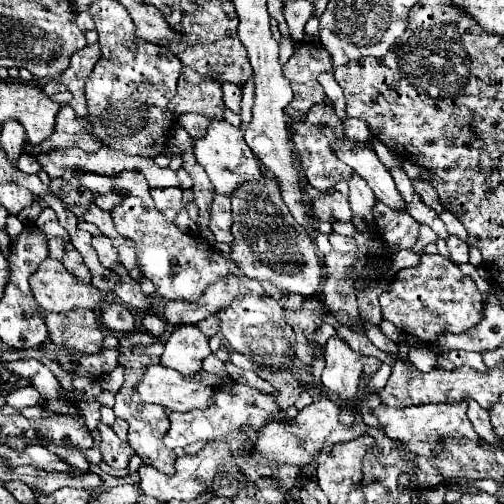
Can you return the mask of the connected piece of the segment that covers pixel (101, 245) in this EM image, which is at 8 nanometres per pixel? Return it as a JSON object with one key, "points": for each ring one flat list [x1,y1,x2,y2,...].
{"points":[[97,235,97,237,93,237,93,239,91,239,91,247,97,251,97,257,99,257,99,261,101,261,103,267,111,269,111,267,119,261,119,257,117,257,117,249,113,247,111,239,107,239,105,235]]}

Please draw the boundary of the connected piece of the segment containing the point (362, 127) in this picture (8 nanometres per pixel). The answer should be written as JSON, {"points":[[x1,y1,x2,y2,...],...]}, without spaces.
{"points":[[346,117,342,123,345,134,352,140,365,142,373,137,368,125,361,119]]}

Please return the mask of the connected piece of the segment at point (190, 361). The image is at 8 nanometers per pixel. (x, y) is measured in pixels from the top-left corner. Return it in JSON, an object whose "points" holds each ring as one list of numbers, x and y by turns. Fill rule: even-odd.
{"points":[[177,327,165,343,161,365,177,369,185,377,193,377,201,371,201,363,207,355,211,355,209,339,203,337,197,327]]}

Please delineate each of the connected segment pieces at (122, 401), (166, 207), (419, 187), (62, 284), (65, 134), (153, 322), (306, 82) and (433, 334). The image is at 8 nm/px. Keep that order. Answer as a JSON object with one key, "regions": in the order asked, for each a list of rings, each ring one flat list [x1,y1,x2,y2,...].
{"regions":[[[125,369,125,383,119,389,119,393,115,395,115,415,123,421,129,423,129,445,133,447,133,451,143,459,143,463,155,467,157,471,165,473,165,475,175,475,175,451,167,449,163,445,163,435,169,429,169,417,163,411,163,407,159,405,149,405,139,401,139,393,135,391,135,383,139,381,139,375,143,375,145,369]],[[151,189,155,207,165,215,167,221,173,221,181,209,181,189]],[[417,177,417,179,413,181,413,187,415,187,415,193,423,199,423,203,427,203,427,207,431,207,435,213,443,213,443,211,445,211,445,207,441,205,441,201,439,201,439,197,437,197,437,191,431,187,429,181]],[[47,257,39,269,31,275,31,293,37,301,37,305,45,311,71,311,73,307,85,307,85,309,99,309,107,299,95,285,83,285,75,283,55,259]],[[63,105,61,111,57,113,51,139,45,139,41,145,35,145,31,151,39,155,65,147,79,147,85,153,93,153,103,147,101,143,95,143,95,139,91,139,91,131,87,131,87,119,77,119,75,111,69,105]],[[147,313,145,317,143,317,143,321,141,321,141,327,143,329,147,329,151,335,155,335,155,337,161,337,163,333,165,333,165,323,155,315,155,313]],[[297,43,291,59,283,65,283,77,293,89,293,101,285,109,289,117,303,119,313,105,325,103,325,91,317,81,317,75,325,71,333,71,331,55,319,43]],[[421,255,417,267,401,269,389,289,381,293,379,303,385,321,391,321,403,333,415,335,425,345,433,345,441,333,465,333,483,317,481,293,475,281,441,255]]]}

